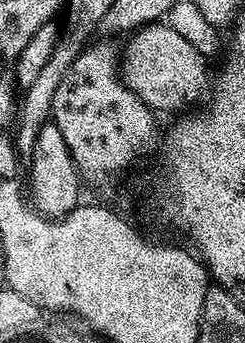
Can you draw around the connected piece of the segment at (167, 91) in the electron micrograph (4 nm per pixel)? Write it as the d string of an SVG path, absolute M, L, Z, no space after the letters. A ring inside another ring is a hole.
M146 24L127 40L130 41L127 42L126 48L124 44L120 52L122 81L129 86L132 94L141 98L155 113L181 113L197 105L197 100L202 95L202 99L207 95L208 81L211 79L210 72L206 69L207 57L202 56L200 50L191 46L181 34L176 34L170 24Z

